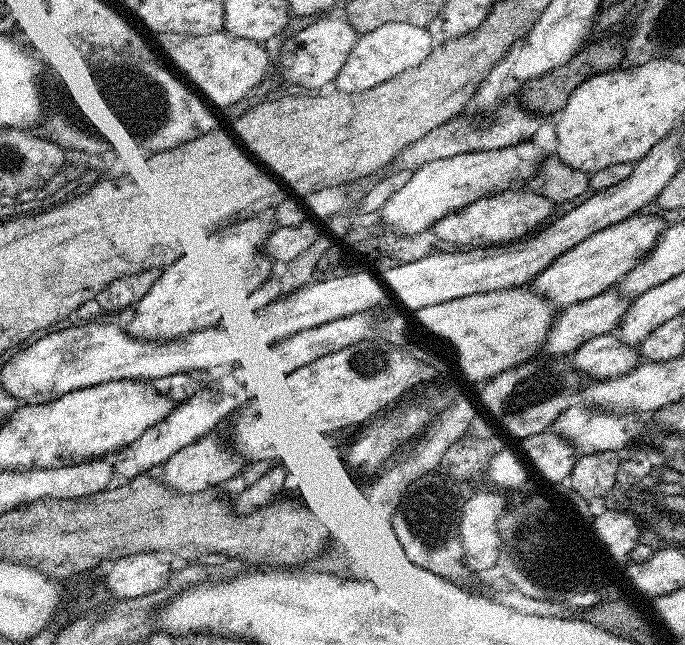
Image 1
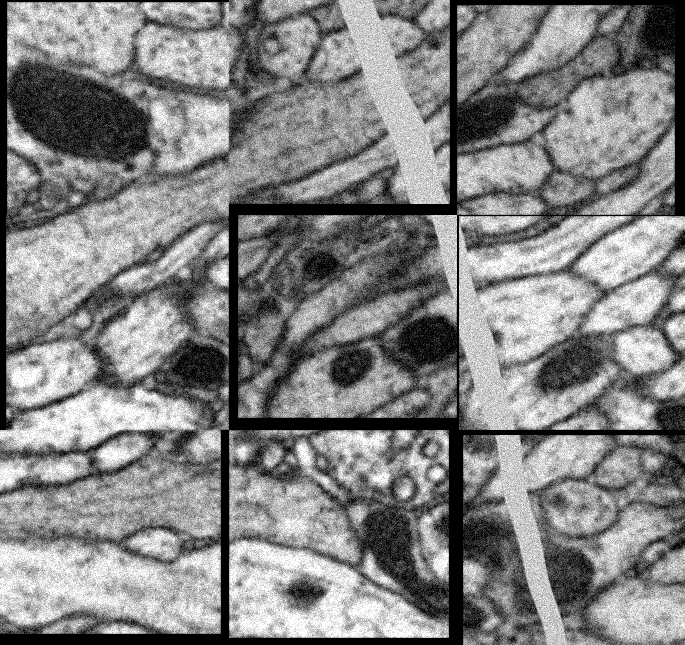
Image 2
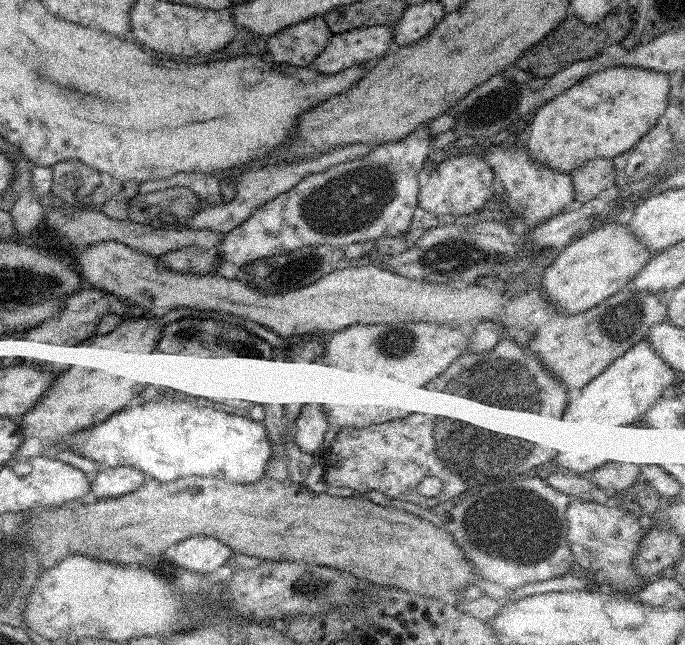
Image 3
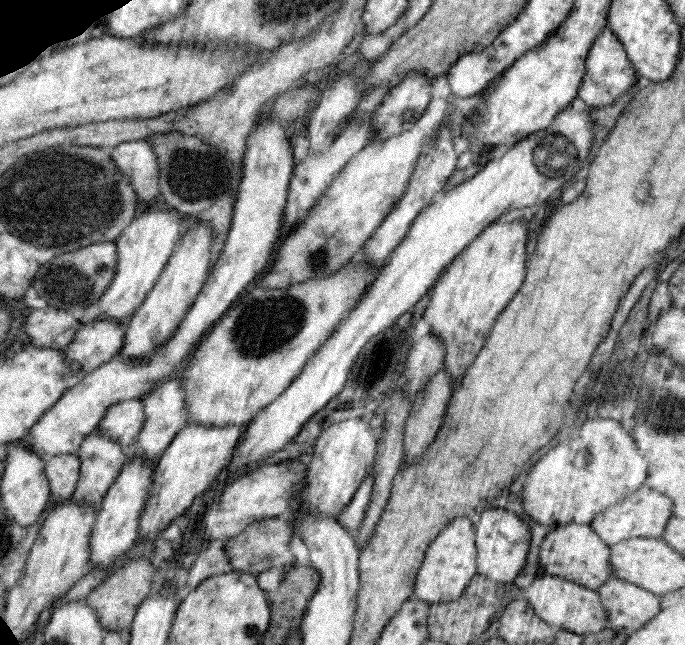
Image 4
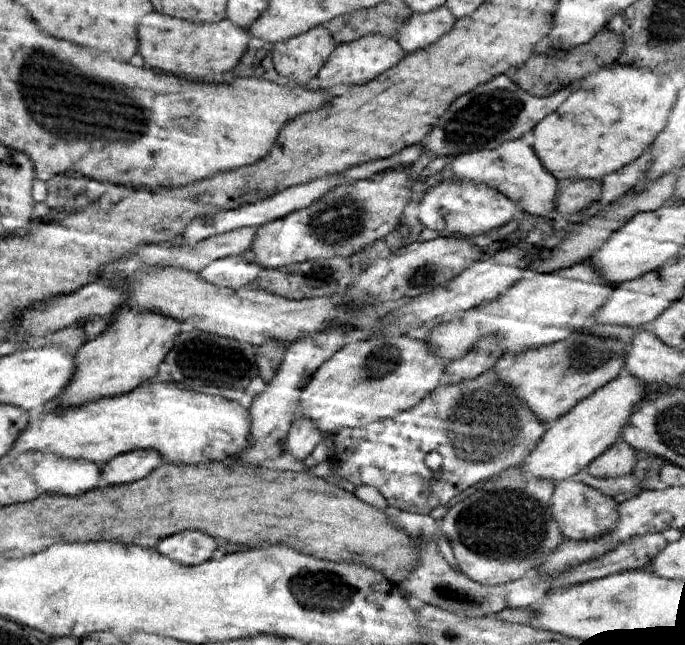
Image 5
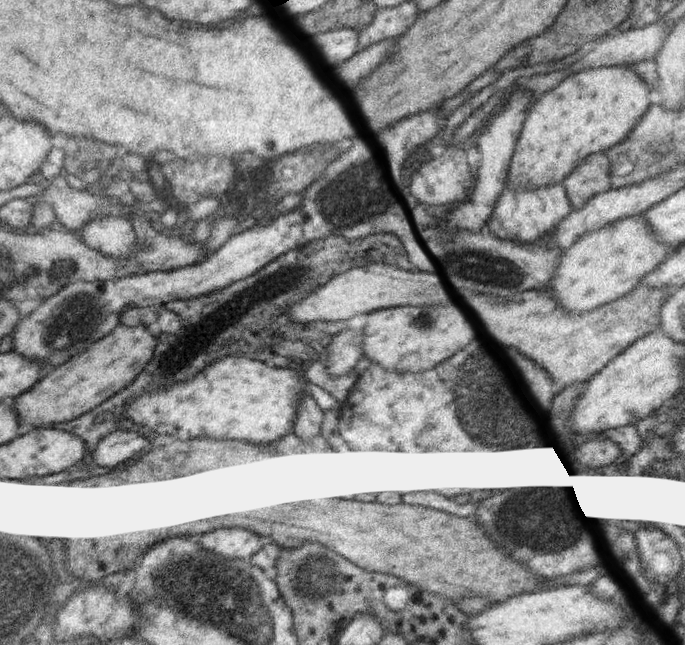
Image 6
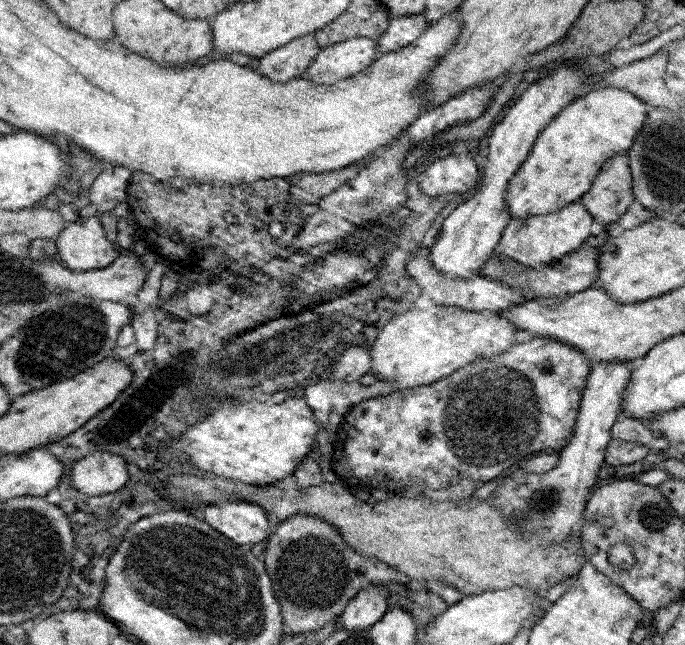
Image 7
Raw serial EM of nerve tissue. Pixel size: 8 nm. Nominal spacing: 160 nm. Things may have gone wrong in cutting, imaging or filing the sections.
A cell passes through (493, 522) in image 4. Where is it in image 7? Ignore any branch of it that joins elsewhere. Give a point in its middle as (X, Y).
(291, 62)

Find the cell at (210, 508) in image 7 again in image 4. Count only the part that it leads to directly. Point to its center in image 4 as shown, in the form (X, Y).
(388, 0)

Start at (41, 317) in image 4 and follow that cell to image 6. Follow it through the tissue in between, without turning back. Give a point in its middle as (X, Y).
(599, 452)

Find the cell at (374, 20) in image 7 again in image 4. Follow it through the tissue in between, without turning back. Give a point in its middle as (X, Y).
(459, 622)

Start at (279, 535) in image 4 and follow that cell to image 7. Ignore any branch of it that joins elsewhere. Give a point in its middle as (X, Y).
(612, 194)

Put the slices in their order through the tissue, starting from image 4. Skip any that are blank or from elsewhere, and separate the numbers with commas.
4, 1, 2, 5, 3, 6, 7

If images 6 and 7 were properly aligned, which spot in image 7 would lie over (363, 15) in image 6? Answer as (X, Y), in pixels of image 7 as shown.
(385, 24)

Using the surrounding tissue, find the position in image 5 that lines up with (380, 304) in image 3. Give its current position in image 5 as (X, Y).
(378, 317)

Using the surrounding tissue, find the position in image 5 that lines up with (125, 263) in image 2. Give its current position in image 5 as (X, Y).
(128, 261)

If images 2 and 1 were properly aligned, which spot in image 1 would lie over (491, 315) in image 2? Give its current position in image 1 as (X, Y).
(470, 325)

